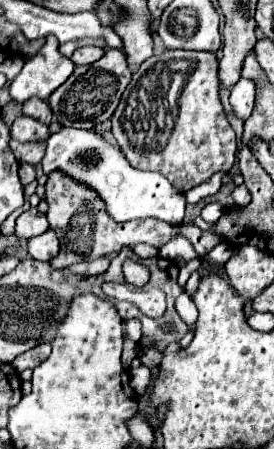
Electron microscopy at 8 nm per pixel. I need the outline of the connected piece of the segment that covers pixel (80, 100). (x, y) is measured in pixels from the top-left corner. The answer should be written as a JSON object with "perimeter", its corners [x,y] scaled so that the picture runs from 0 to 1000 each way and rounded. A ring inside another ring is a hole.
{"perimeter":[[[401,107],[343,143],[277,147],[263,169],[182,214],[182,241],[197,249],[197,267],[212,267],[226,281],[307,285],[307,290],[358,281],[365,272],[394,267],[416,254],[445,205],[474,187],[474,174],[482,174],[482,160],[467,151],[453,116],[416,107]]]}

